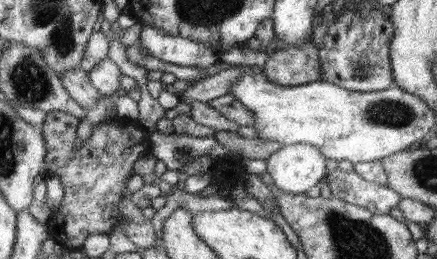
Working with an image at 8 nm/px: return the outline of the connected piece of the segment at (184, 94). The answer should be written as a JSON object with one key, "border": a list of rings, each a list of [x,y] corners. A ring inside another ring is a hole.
{"border":[[[231,66],[224,71],[213,72],[213,74],[201,81],[196,81],[192,86],[178,94],[181,103],[189,103],[192,101],[208,102],[216,97],[228,93],[229,88],[234,81],[240,76],[240,72],[244,67]]]}

